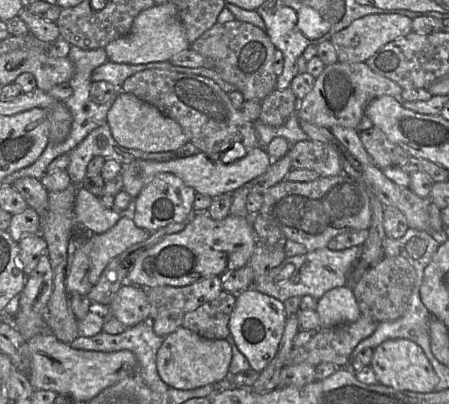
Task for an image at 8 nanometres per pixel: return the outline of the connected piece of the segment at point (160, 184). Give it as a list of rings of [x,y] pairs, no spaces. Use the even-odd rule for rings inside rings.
[[[167,172],[160,173],[134,198],[130,218],[137,227],[151,234],[168,225],[186,221],[194,213],[195,193],[195,190],[187,186],[179,177]]]

